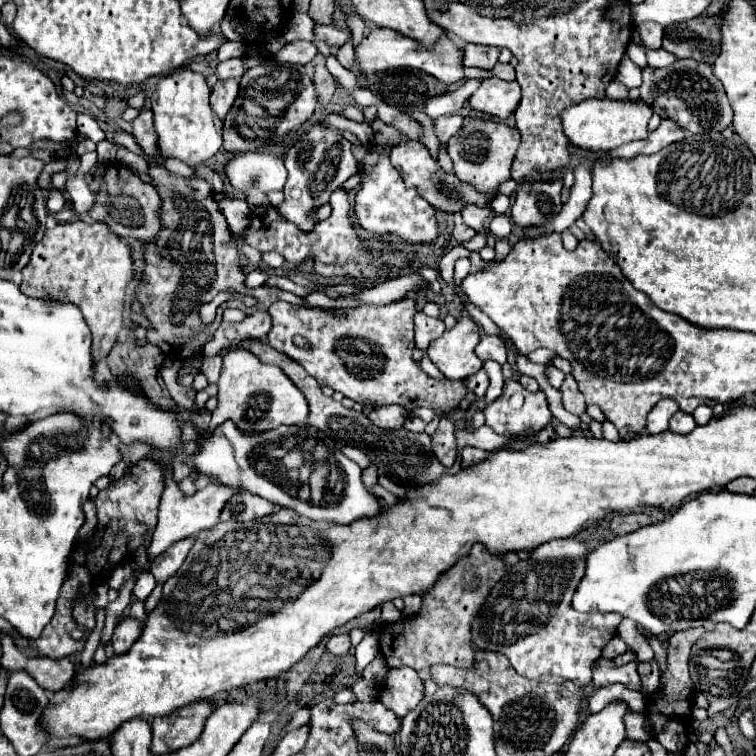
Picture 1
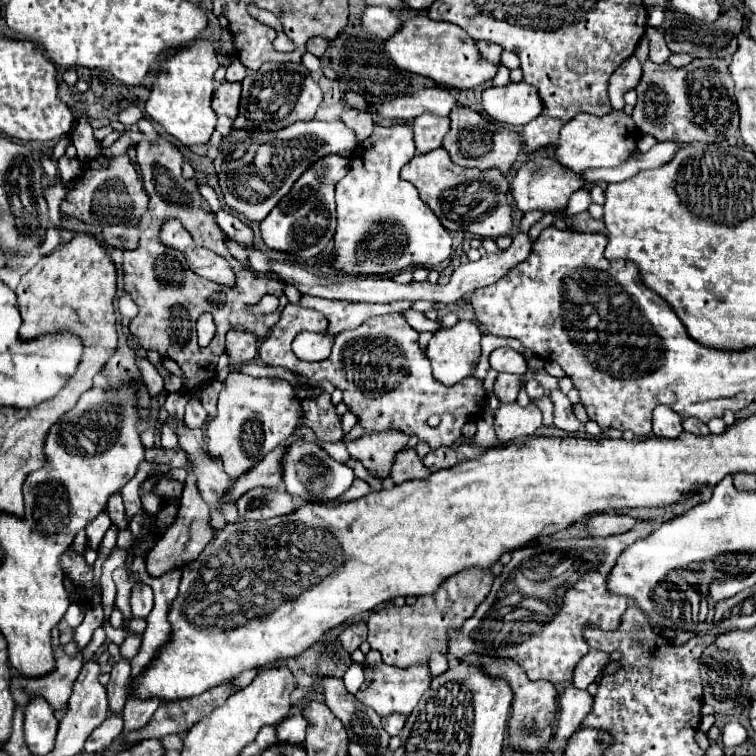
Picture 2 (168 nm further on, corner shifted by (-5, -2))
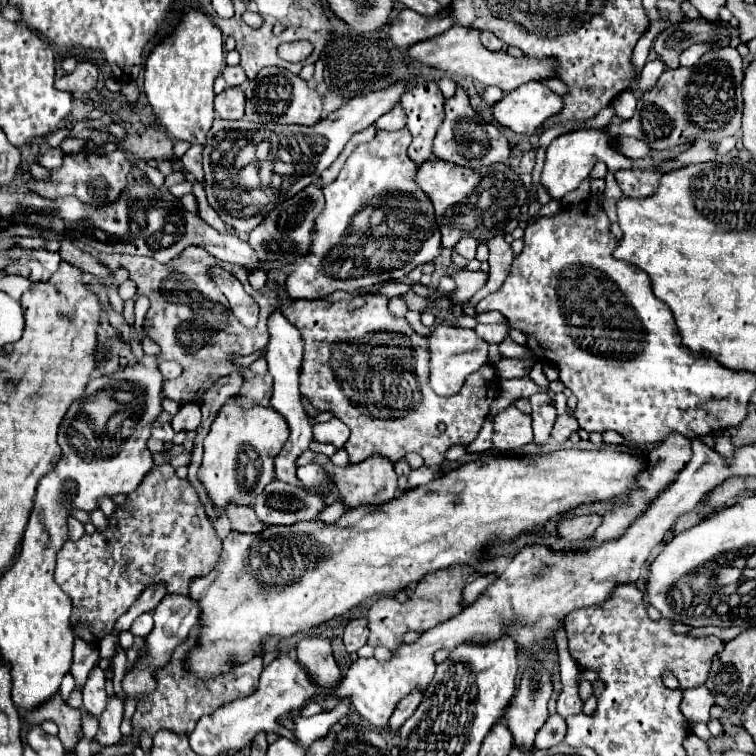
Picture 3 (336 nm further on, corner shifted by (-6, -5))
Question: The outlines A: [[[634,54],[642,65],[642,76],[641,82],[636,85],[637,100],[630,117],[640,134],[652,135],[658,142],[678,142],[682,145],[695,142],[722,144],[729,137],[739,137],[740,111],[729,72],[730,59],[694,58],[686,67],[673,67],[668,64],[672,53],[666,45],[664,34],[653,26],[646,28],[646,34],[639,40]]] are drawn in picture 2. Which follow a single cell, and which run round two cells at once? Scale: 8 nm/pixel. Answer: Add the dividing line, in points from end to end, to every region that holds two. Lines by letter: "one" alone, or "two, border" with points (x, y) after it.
A: two, border (645, 34), (649, 42), (647, 56), (653, 62), (667, 64)

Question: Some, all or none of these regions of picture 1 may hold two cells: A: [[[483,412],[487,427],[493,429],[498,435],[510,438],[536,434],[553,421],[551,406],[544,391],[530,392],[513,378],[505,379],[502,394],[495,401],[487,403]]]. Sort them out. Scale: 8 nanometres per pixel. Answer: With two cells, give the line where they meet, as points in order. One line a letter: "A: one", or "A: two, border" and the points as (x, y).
A: one

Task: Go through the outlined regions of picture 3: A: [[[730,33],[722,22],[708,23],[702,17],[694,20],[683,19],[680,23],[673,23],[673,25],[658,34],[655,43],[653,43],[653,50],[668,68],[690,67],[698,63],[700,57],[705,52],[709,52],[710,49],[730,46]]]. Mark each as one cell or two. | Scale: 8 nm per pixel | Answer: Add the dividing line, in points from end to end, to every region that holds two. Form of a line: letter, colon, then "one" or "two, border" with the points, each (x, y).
A: two, border (713, 47), (708, 41), (686, 48), (678, 56), (679, 65)

